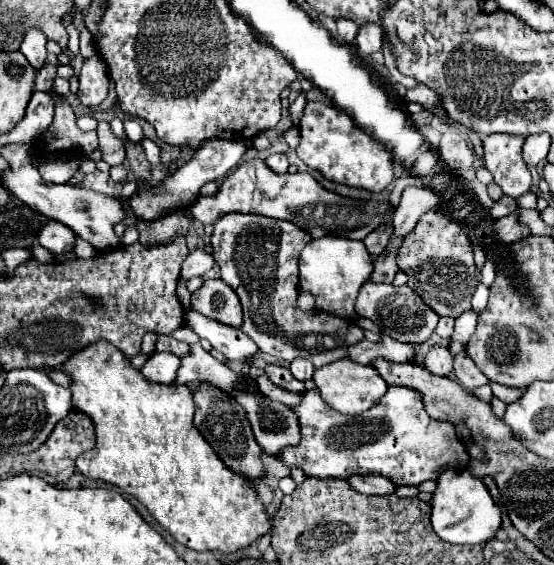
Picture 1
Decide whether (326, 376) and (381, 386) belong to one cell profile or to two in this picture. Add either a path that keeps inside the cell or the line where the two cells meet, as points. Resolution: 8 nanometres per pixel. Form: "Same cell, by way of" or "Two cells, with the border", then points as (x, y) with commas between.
Same cell, by way of (353, 389)

